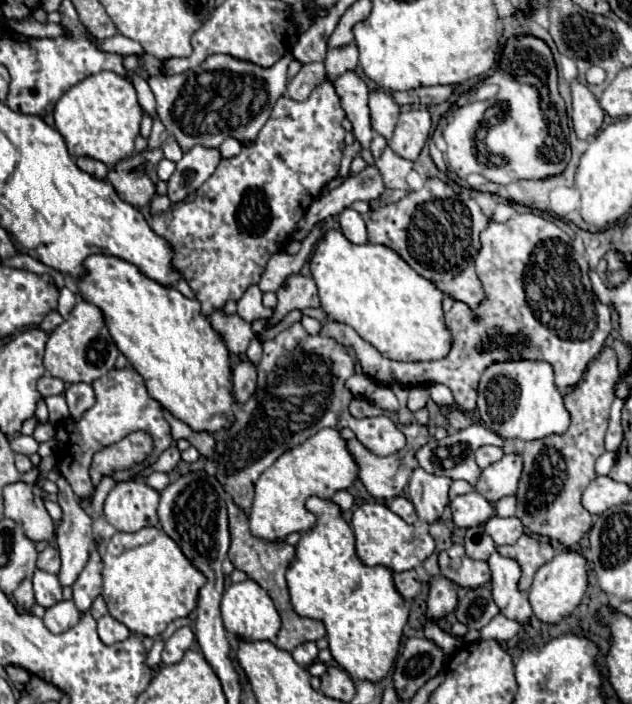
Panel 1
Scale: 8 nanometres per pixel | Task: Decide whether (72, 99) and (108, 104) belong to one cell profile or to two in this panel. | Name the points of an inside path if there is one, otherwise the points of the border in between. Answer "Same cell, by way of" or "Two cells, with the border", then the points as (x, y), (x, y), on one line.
Same cell, by way of (80, 94)

